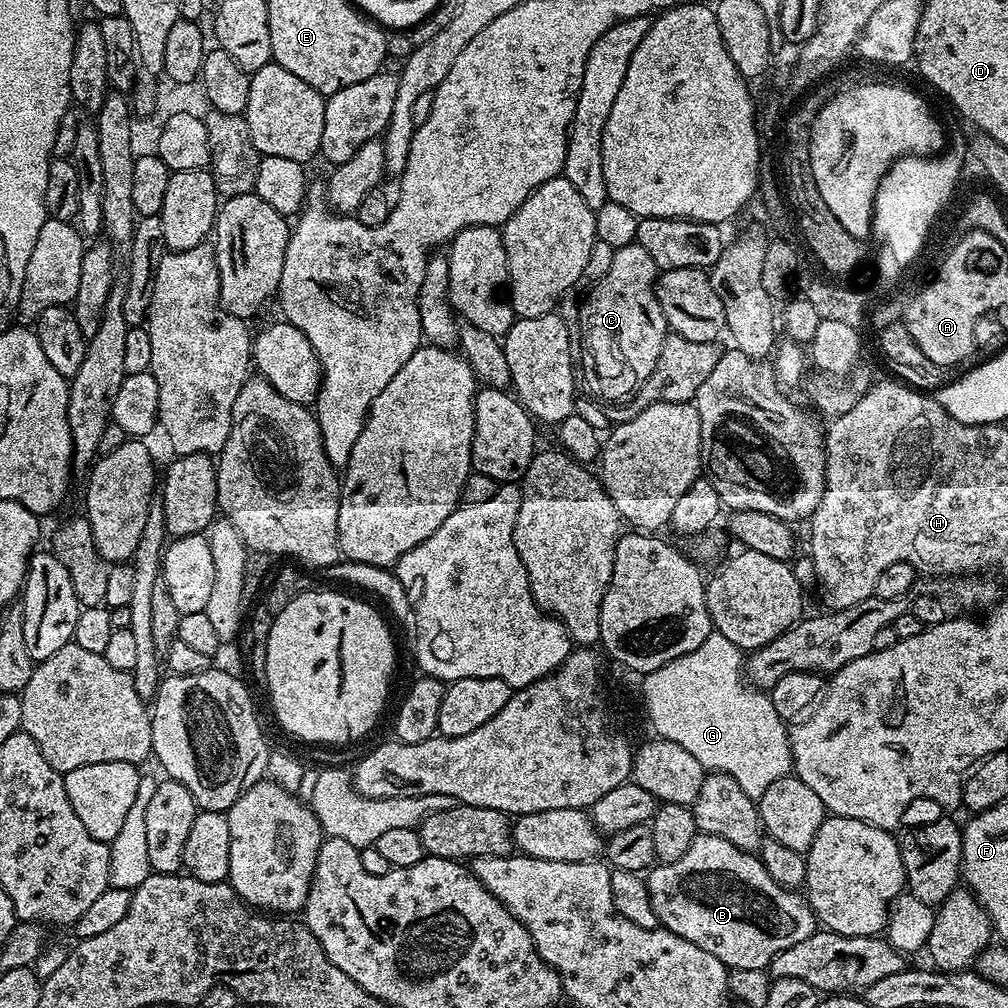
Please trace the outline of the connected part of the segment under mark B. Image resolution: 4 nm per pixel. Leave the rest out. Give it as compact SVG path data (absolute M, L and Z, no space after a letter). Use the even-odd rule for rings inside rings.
M696 835L694 842L690 842L690 850L686 850L682 858L669 864L657 863L646 879L659 927L678 934L678 938L686 938L686 942L694 942L694 946L702 946L702 950L714 954L714 958L721 960L729 970L767 969L778 953L810 938L818 928L807 895L778 886L778 882L766 874L766 866L762 866L759 855L743 852L726 842L726 838Z

